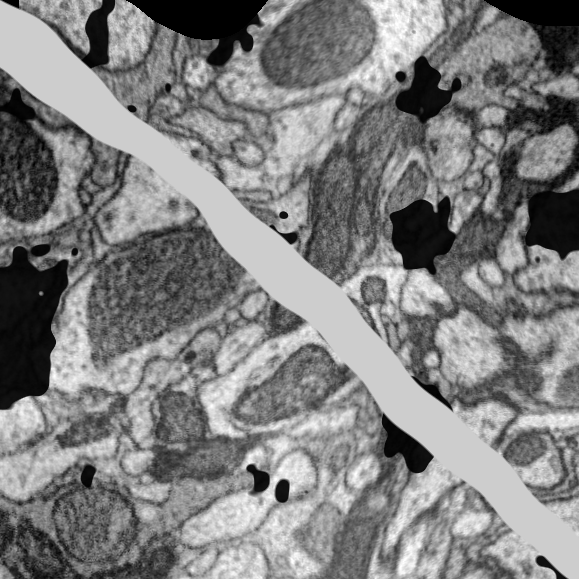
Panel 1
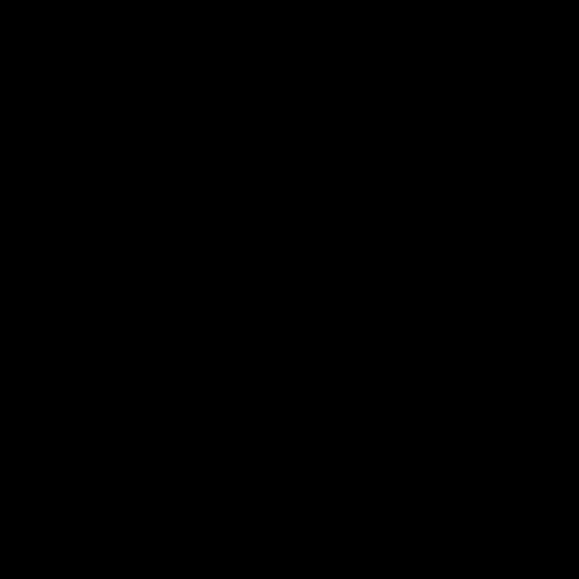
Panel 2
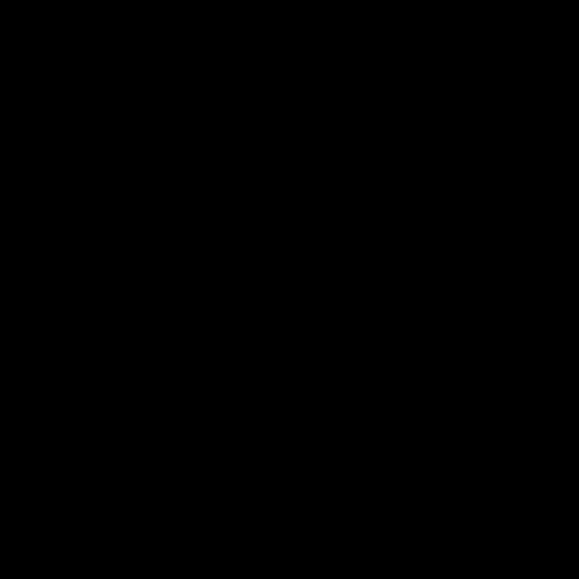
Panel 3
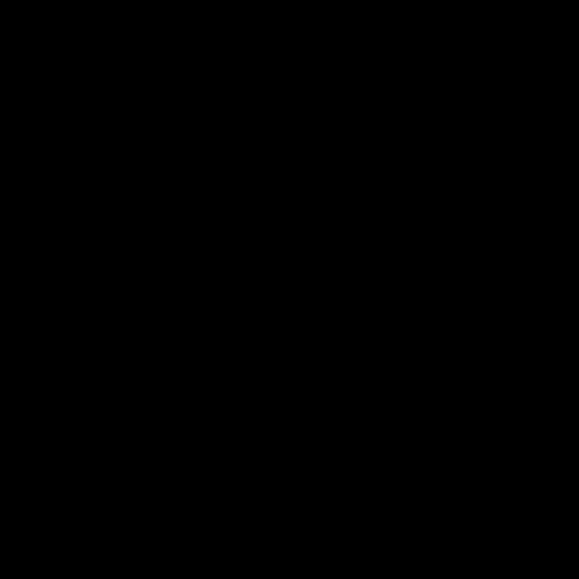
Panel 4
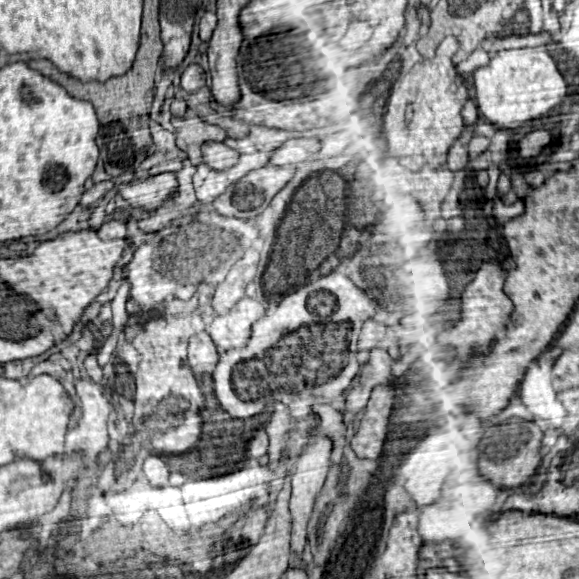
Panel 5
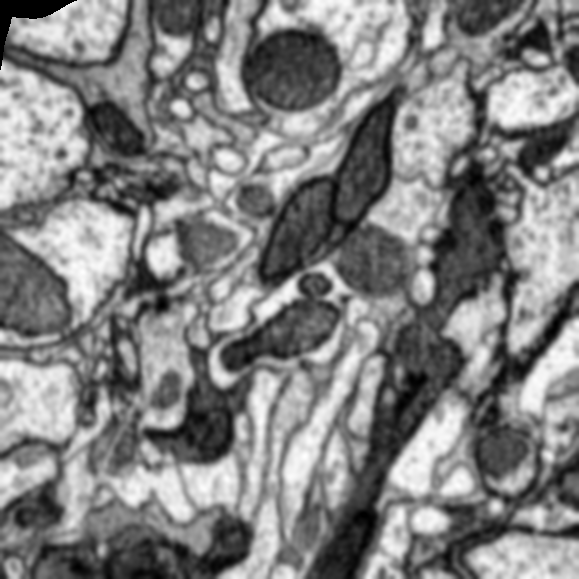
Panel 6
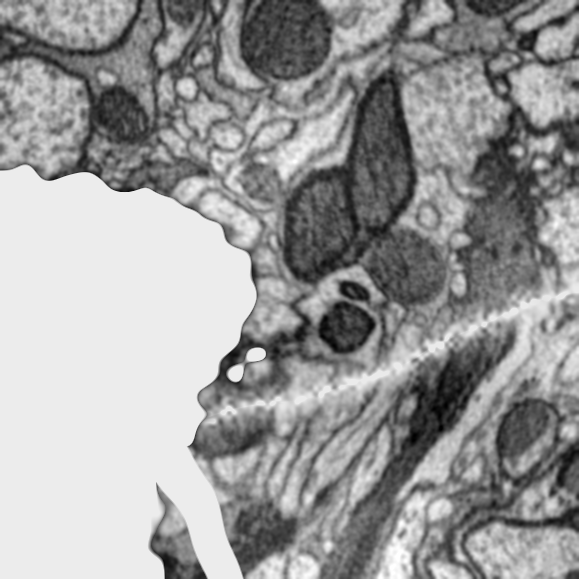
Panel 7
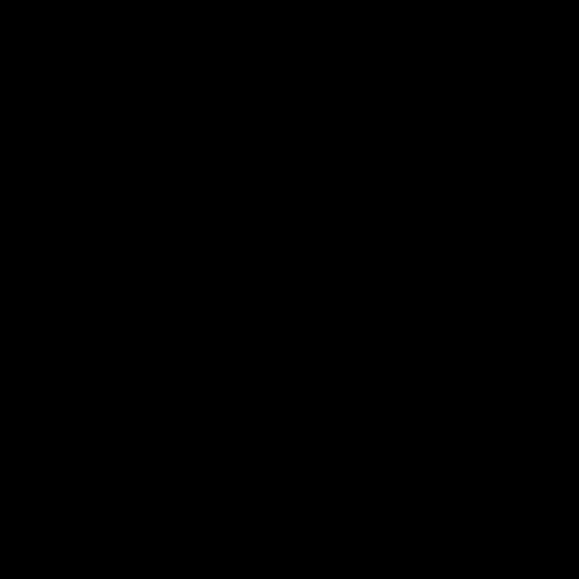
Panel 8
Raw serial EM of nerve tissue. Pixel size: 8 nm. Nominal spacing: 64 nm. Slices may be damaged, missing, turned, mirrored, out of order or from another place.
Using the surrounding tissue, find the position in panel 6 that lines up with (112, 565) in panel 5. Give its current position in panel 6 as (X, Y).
(116, 541)

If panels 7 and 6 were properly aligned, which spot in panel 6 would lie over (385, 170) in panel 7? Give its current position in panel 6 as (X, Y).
(368, 177)

